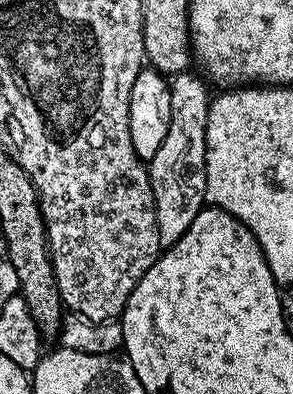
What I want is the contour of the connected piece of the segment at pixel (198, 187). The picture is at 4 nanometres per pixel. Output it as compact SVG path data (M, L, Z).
M185 72L171 79L171 115L170 128L162 146L154 158L147 163L148 179L152 181L154 204L156 205L156 223L161 243L170 247L180 241L180 237L194 224L194 216L205 205L206 199L206 124L210 93L204 87L205 79L199 73Z

